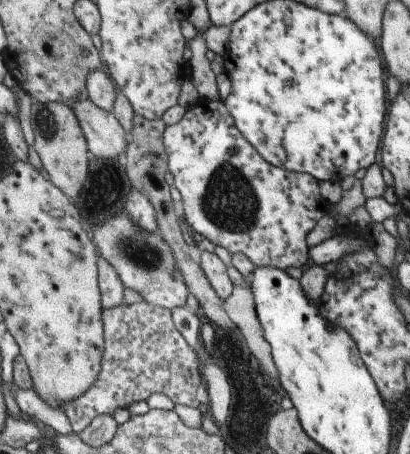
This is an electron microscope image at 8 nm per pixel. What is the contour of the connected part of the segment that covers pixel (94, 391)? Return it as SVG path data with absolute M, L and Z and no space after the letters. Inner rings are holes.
M138 301L101 311L103 355L100 370L91 387L74 402L59 405L78 434L98 415L111 415L116 408L146 400L152 393L162 393L172 403L196 408L196 389L200 385L200 361L174 328L171 311Z

